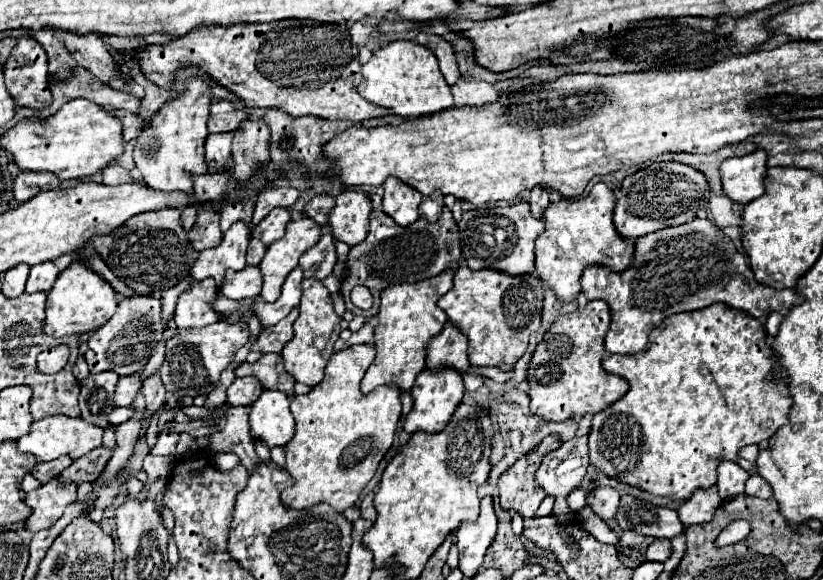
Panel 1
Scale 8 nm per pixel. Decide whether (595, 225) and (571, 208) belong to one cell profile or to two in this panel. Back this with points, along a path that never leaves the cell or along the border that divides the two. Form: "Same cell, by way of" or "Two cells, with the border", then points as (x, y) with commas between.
Same cell, by way of (582, 220)

